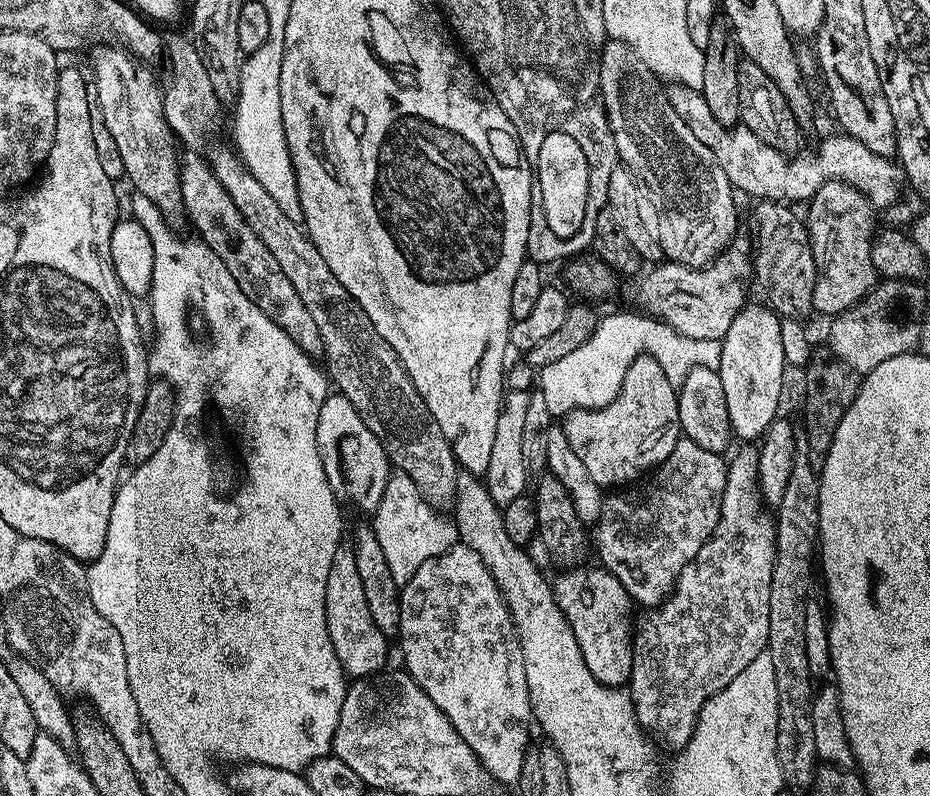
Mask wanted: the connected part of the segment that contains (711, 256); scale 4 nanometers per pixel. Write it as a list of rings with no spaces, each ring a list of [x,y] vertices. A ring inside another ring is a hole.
[[[609,39],[603,49],[607,53],[604,69],[600,71],[600,97],[614,136],[617,159],[634,176],[637,193],[653,213],[656,222],[656,237],[669,261],[690,268],[703,268],[712,263],[737,235],[736,200],[732,183],[726,178],[722,166],[694,138],[690,126],[670,106],[665,85],[653,74],[650,66],[626,46],[626,42]]]

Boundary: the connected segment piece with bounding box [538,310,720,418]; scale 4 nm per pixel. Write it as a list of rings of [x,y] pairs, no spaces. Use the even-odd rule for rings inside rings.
[[[634,310],[612,312],[597,319],[596,329],[582,346],[570,350],[566,358],[558,358],[558,362],[539,369],[538,389],[556,418],[580,409],[605,407],[620,393],[627,368],[642,354],[655,358],[670,382],[679,386],[686,374],[698,366],[719,369],[720,341],[686,338],[686,334],[678,334],[668,324]]]

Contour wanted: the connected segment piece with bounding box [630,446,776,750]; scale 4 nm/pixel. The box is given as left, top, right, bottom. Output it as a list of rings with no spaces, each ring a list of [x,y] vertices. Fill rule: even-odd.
[[[744,446],[744,449],[733,460],[729,459],[727,461],[727,466],[728,477],[726,478],[724,493],[720,499],[720,517],[711,538],[705,542],[702,548],[698,550],[696,557],[682,570],[682,574],[676,579],[676,585],[673,586],[664,601],[651,609],[652,616],[644,616],[641,620],[639,617],[632,638],[630,695],[636,721],[639,722],[640,727],[644,729],[649,737],[655,738],[657,741],[660,739],[666,747],[672,748],[671,750],[682,749],[686,746],[686,742],[690,742],[702,706],[706,706],[706,702],[710,698],[714,698],[714,694],[718,694],[718,690],[730,686],[730,682],[734,682],[734,678],[738,678],[738,674],[742,674],[742,670],[746,670],[746,666],[750,666],[750,662],[754,662],[754,658],[758,658],[758,654],[762,654],[768,647],[768,635],[770,634],[770,578],[774,574],[776,526],[773,517],[769,513],[768,516],[764,513],[766,505],[760,499],[756,486],[756,479],[758,478],[757,449],[752,446]]]

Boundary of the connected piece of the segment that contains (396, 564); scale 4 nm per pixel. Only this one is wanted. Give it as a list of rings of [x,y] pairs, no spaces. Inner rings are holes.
[[[396,470],[389,475],[386,490],[380,501],[374,505],[376,520],[371,521],[372,529],[378,534],[382,554],[388,556],[390,574],[398,578],[418,574],[418,566],[457,543],[456,525],[446,515],[439,516],[437,509],[429,504],[420,493],[415,482],[405,472]]]

